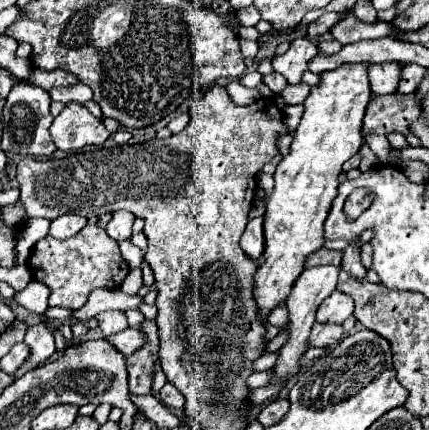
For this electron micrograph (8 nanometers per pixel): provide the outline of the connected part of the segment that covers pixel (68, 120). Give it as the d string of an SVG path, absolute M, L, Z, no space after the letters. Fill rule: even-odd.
M68 102L64 110L54 118L50 136L58 150L78 150L90 144L102 144L110 136L110 132L102 124L102 120L94 118L86 110L86 106Z

